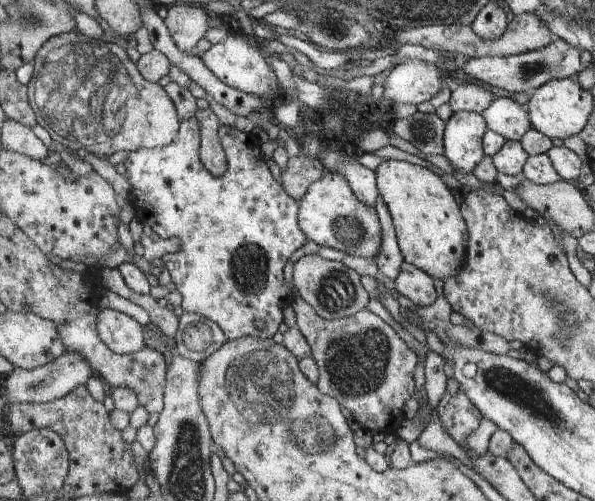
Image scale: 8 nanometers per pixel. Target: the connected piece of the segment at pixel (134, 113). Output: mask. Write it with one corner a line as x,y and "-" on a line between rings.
78,30
61,33
51,37
37,51
33,64
34,76
28,94
34,96
34,106
38,107
38,114
42,114
42,122
54,131
58,143
66,142
66,149
74,146
75,153
84,147
88,153
104,159
121,150
130,152
167,146
177,137
177,108
173,100
159,83
148,82
142,77
136,62
129,58
126,49
118,46
118,42
111,42
109,38
89,38

